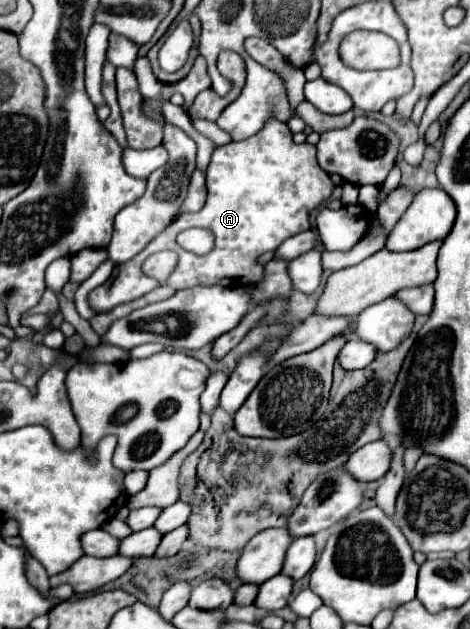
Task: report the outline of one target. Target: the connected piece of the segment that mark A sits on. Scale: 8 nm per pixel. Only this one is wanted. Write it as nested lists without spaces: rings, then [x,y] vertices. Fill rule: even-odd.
[[[270,120],[270,122],[266,122],[266,126],[258,134],[254,134],[254,138],[246,138],[242,142],[230,142],[230,144],[220,146],[220,148],[214,150],[212,160],[208,164],[206,188],[208,188],[208,200],[206,200],[206,204],[200,212],[182,214],[164,234],[156,236],[140,254],[136,254],[132,260],[128,260],[124,264],[116,264],[110,278],[102,286],[98,286],[90,292],[88,300],[90,300],[90,306],[96,312],[110,312],[114,306],[136,300],[136,298],[148,294],[150,290],[154,290],[158,286],[158,282],[154,278],[142,274],[140,266],[150,254],[160,252],[160,250],[174,250],[180,256],[176,270],[170,274],[170,278],[166,282],[174,290],[192,288],[192,286],[212,286],[212,284],[224,284],[224,286],[230,286],[230,284],[244,284],[244,286],[258,284],[264,278],[264,266],[258,264],[258,258],[268,250],[276,250],[286,238],[308,230],[310,228],[310,212],[316,210],[324,200],[330,198],[330,194],[334,190],[334,184],[332,184],[330,176],[318,166],[316,148],[312,144],[306,144],[306,142],[304,144],[294,144],[290,128],[284,122]],[[188,228],[206,228],[206,230],[210,230],[214,234],[212,252],[208,252],[204,256],[198,256],[198,254],[192,254],[192,252],[180,248],[176,244],[176,234],[182,232],[182,230],[188,230]]]

